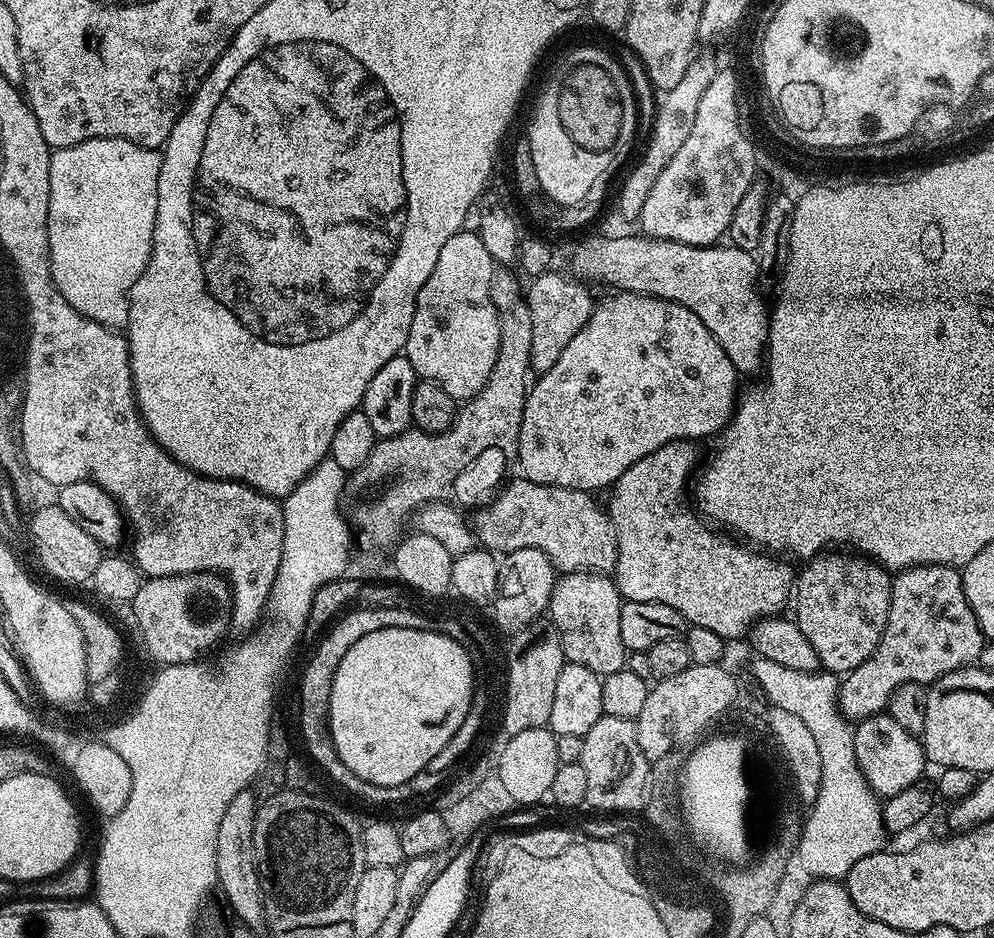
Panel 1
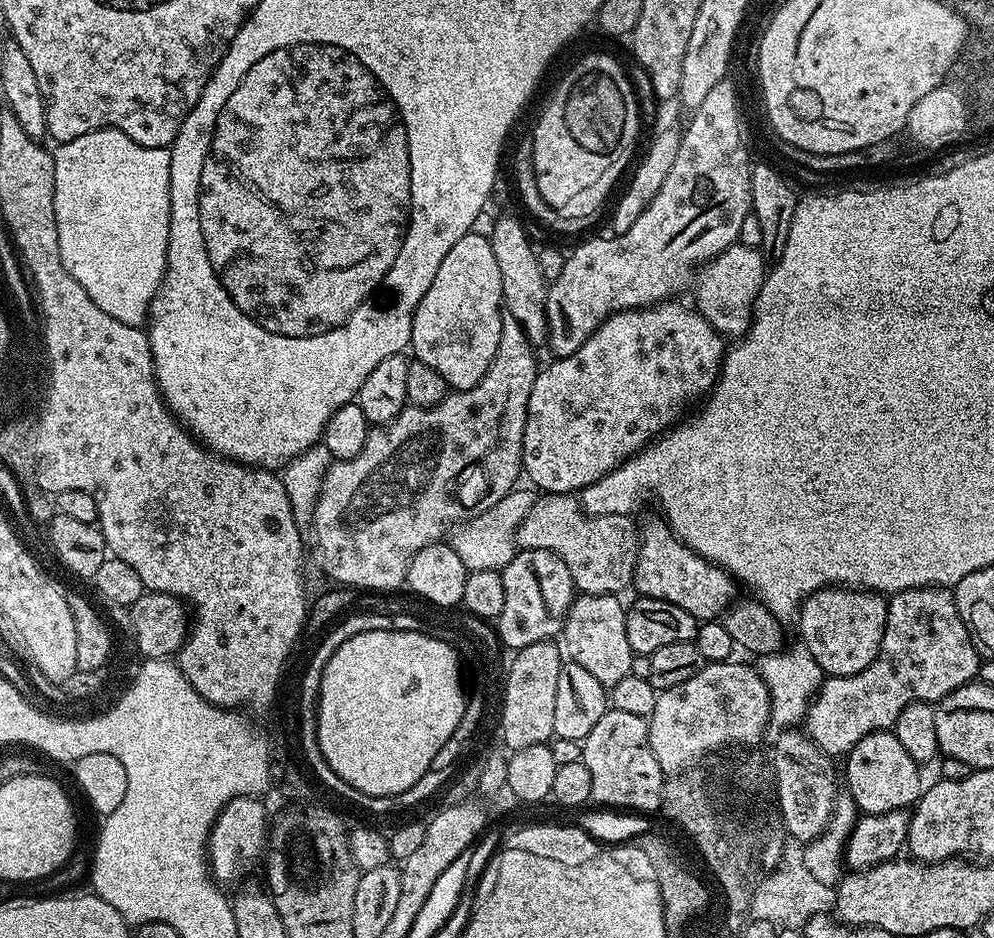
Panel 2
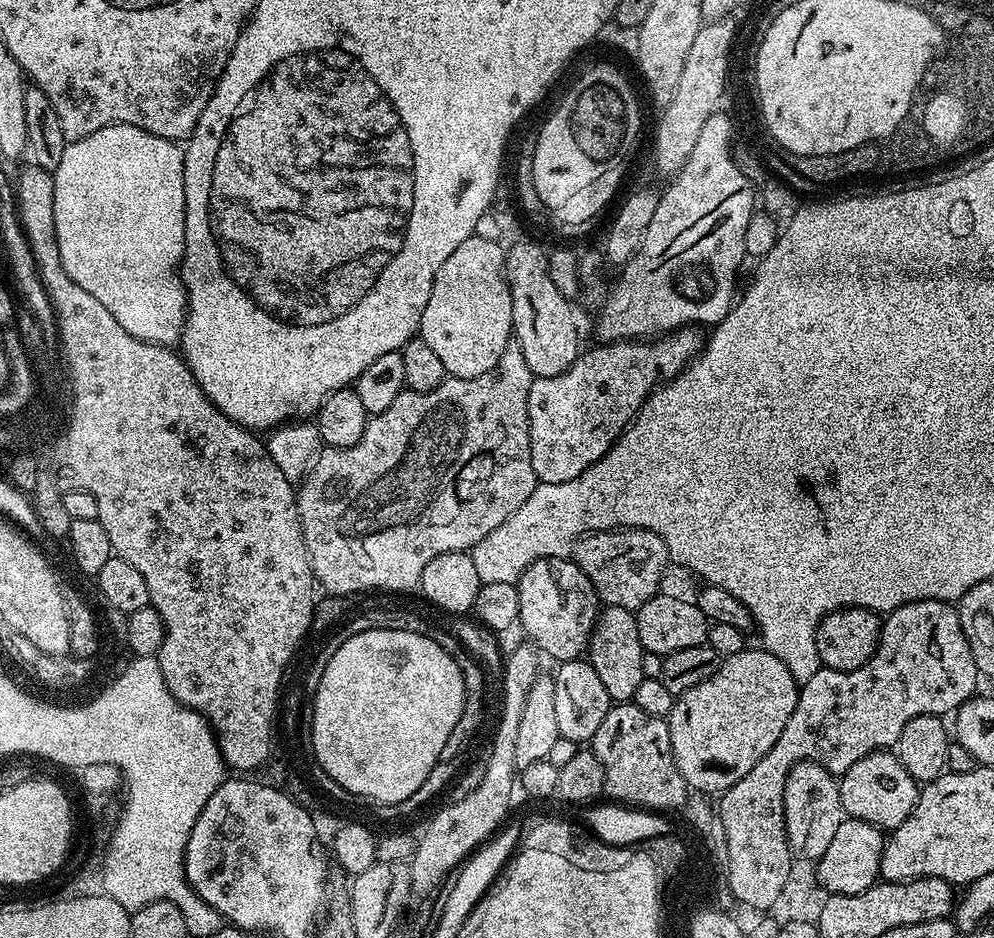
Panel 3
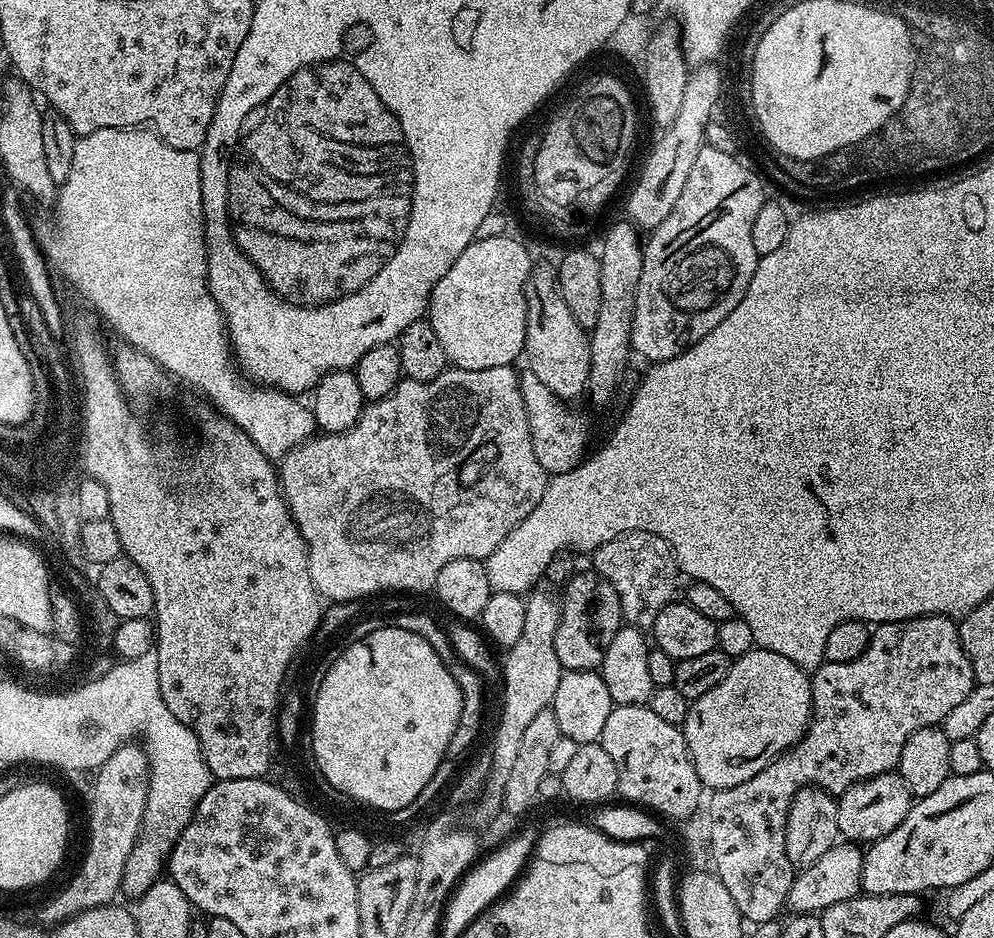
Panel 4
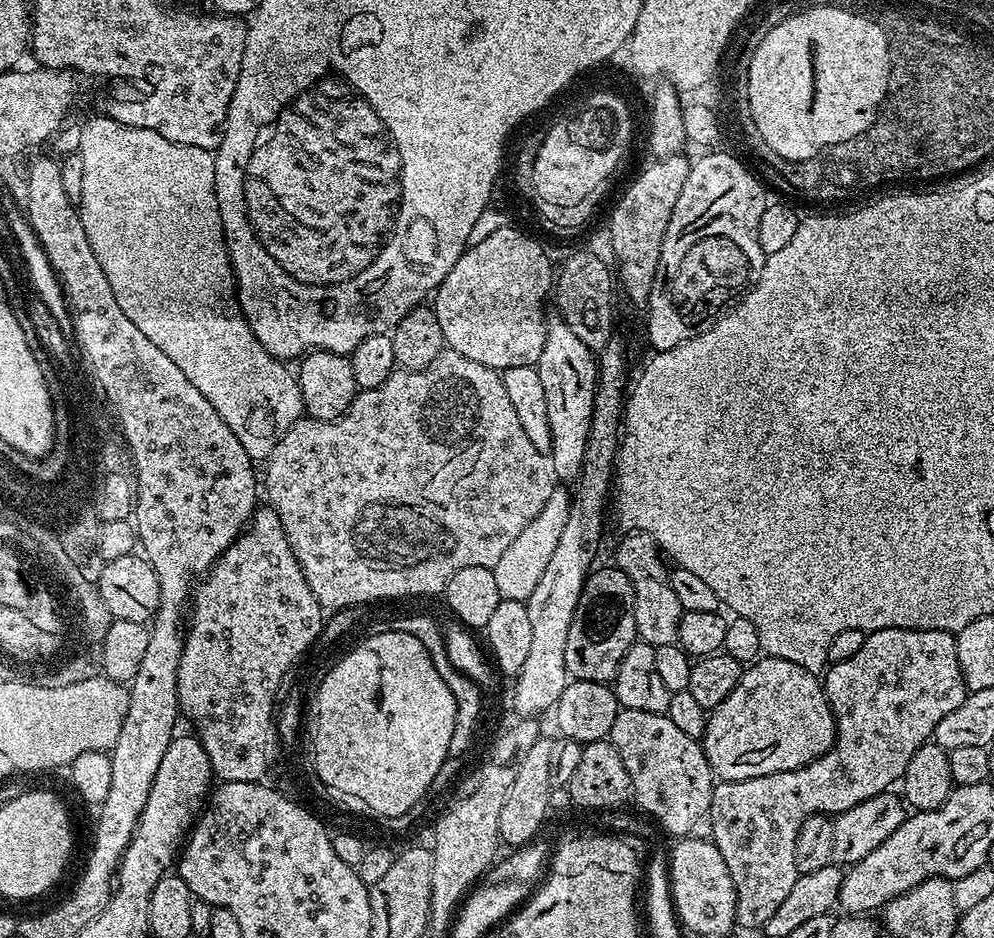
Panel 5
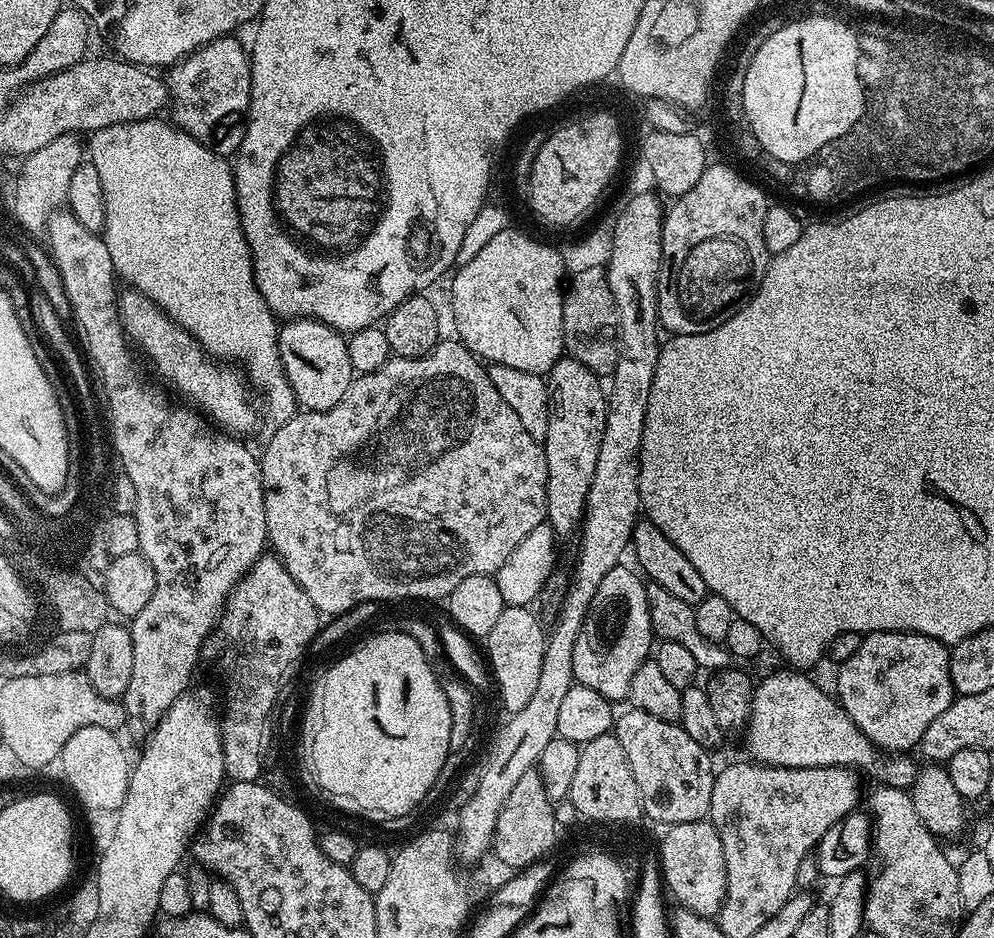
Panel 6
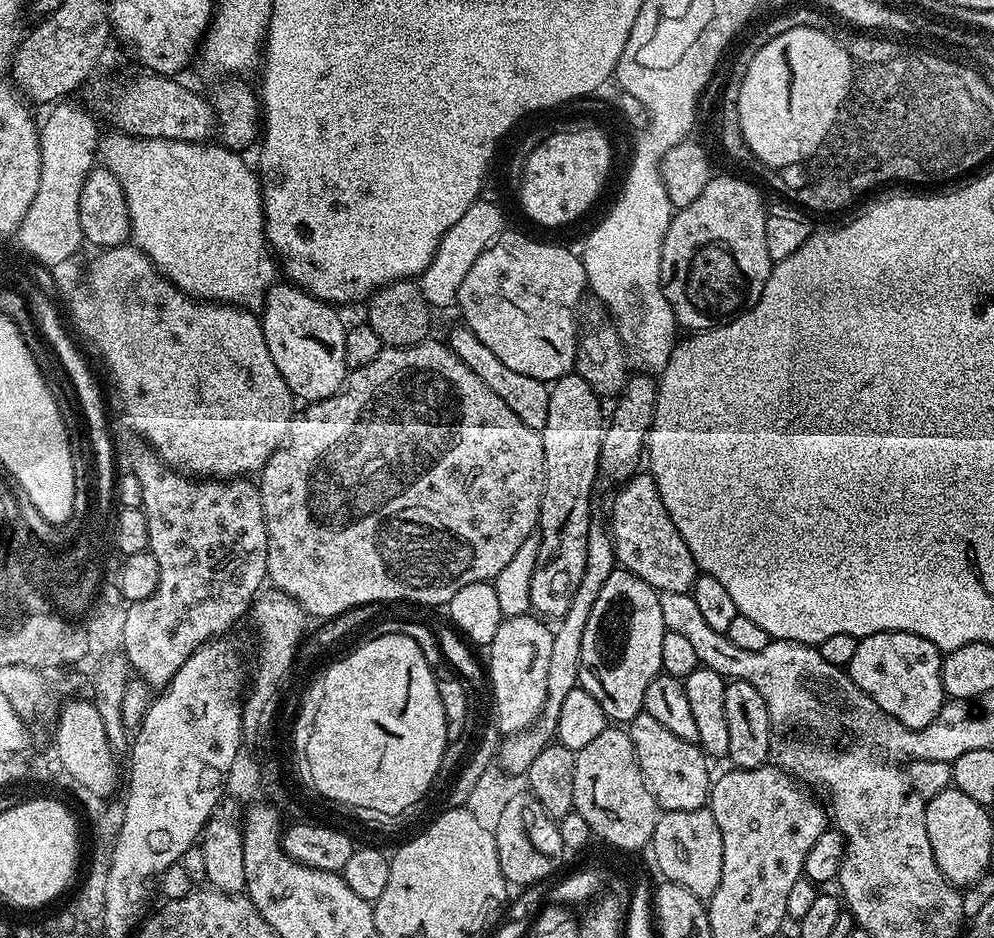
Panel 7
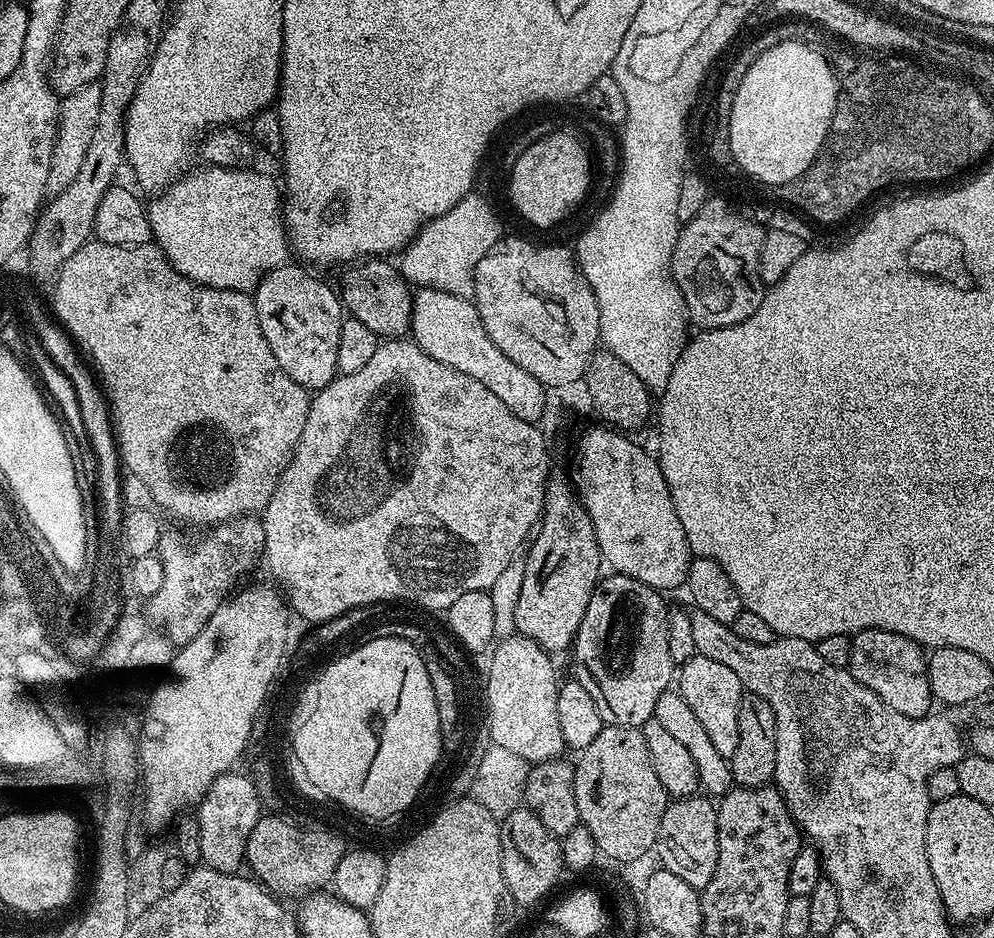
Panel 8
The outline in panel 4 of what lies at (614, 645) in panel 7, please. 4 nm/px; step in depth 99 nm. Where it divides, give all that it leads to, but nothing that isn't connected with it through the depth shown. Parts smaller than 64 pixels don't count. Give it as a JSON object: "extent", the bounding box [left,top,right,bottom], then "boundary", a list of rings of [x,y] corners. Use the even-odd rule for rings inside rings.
{"extent":[554,570,622,672],"boundary":[[[594,570],[577,571],[562,592],[558,630],[554,634],[554,650],[558,650],[561,669],[570,672],[591,672],[599,669],[610,638],[622,627],[618,590]]]}

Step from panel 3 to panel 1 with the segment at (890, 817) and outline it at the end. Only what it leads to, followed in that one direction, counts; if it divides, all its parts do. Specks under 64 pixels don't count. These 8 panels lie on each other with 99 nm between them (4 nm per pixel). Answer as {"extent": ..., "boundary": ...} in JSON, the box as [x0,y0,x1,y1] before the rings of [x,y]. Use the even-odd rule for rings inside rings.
{"extent":[853,714,926,798],"boundary":[[[887,714],[867,716],[853,727],[854,758],[858,758],[858,766],[866,778],[866,782],[877,796],[887,798],[894,794],[902,794],[906,786],[921,783],[926,765],[924,746],[920,736],[910,734],[894,718]]]}

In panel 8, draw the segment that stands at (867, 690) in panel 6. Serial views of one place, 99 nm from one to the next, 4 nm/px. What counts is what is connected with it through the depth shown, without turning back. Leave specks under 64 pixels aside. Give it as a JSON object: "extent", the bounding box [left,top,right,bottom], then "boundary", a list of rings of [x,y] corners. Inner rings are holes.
{"extent":[847,628,934,720],"boundary":[[[877,628],[862,630],[852,637],[847,669],[854,679],[862,682],[862,686],[878,694],[880,701],[890,706],[890,710],[898,710],[898,714],[906,714],[911,720],[929,715],[931,708],[928,707],[933,707],[934,701],[928,681],[926,652],[910,638]]]}

